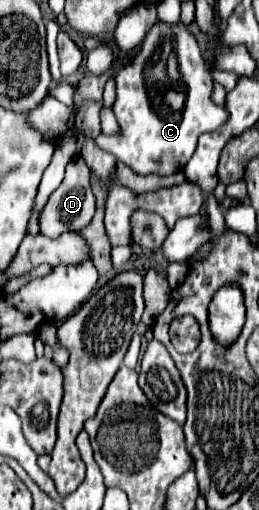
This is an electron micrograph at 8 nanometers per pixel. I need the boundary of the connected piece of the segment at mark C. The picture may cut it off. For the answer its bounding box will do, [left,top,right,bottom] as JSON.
[96,23,228,175]

